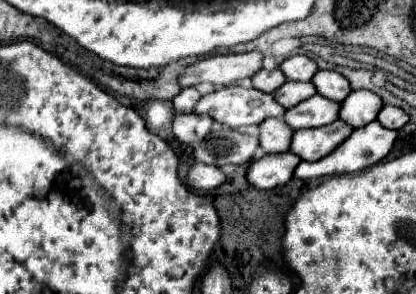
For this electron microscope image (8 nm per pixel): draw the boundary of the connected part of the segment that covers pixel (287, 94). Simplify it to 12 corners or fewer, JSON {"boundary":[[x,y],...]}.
{"boundary":[[286,81],[274,99],[286,109],[312,95],[310,81]]}

